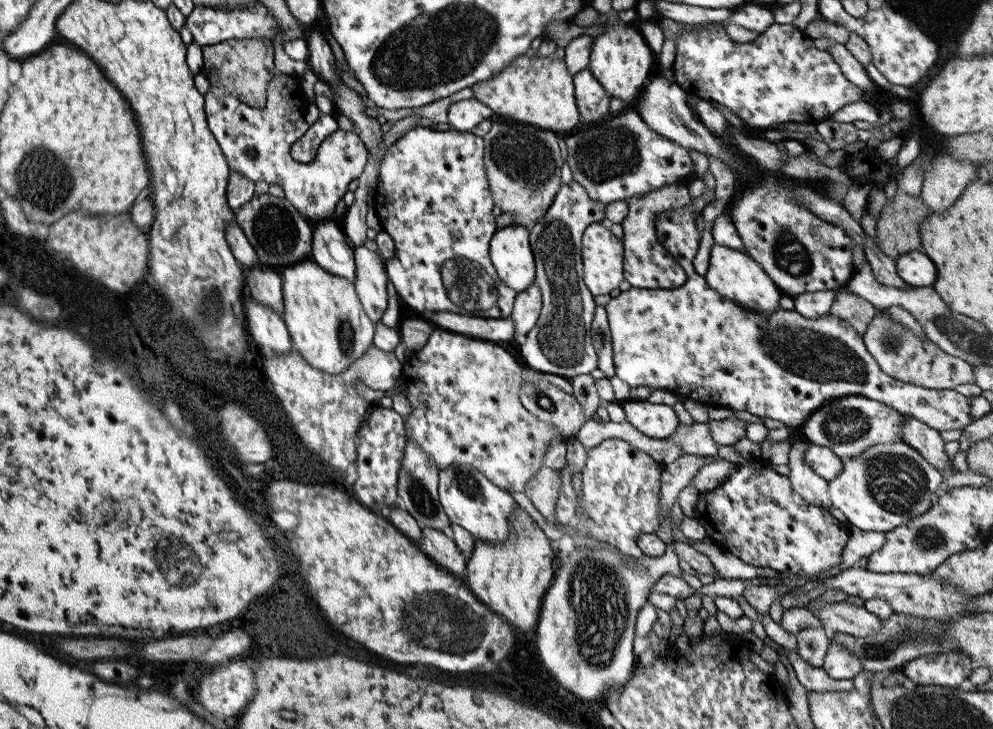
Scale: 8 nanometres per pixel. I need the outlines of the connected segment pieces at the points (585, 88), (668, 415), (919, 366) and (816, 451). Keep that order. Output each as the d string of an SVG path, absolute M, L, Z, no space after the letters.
M588 69L579 70L573 83L580 122L589 125L610 116L611 96Z
M623 401L620 403L624 409L627 422L632 424L636 430L642 432L646 436L655 439L665 439L672 433L677 431L678 425L680 424L678 416L672 406L665 404L653 404L649 401Z
M876 312L862 337L866 350L874 357L879 367L896 380L940 391L953 390L960 383L975 382L972 365L959 357L946 354L937 344L917 335L888 313Z
M807 442L807 449L804 453L805 461L813 468L820 477L822 483L834 480L843 468L842 459L836 456L830 448L818 446L813 442Z

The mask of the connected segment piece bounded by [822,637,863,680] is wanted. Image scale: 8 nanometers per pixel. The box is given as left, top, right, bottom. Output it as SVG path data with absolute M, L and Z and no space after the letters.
M829 637L828 652L824 658L823 669L828 673L830 678L834 680L844 680L844 678L854 678L860 671L863 670L861 661L848 652L845 646L837 643Z

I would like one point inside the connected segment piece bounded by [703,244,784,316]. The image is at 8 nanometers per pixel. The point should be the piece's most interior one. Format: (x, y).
(732, 274)

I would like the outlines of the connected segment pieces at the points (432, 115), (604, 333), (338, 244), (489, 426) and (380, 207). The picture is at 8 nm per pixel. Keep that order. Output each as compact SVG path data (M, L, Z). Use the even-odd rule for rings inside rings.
M471 87L464 88L458 92L452 93L446 98L440 98L440 100L434 101L431 104L422 107L403 108L400 110L388 110L380 108L372 102L372 100L363 99L365 108L377 109L379 116L384 116L388 122L396 122L406 116L418 116L418 118L426 118L434 121L435 123L448 124L448 109L452 104L464 99L474 98L474 93Z
M596 305L591 322L591 339L597 352L597 367L604 372L606 378L615 375L610 325L604 307Z
M336 219L309 223L312 229L310 260L329 273L347 278L355 284L355 248L348 246L340 223Z
M434 326L432 334L428 337L427 343L424 348L419 351L415 351L408 359L403 359L401 367L401 379L404 387L406 398L410 401L412 409L411 415L405 418L405 428L409 432L410 439L415 440L417 445L433 460L433 463L437 466L438 470L445 469L454 464L465 464L474 467L478 472L481 472L488 480L492 481L492 484L499 486L501 489L515 490L523 492L525 484L544 467L542 464L545 452L549 442L554 438L560 438L564 444L569 439L568 436L563 436L553 424L548 422L542 422L538 420L534 414L525 410L524 405L519 399L520 383L523 381L522 374L525 372L525 368L522 366L520 359L511 353L506 352L504 348L496 346L494 342L483 341L476 339L475 337L467 337L452 331L444 330Z
M418 125L414 127L413 130L408 130L400 140L396 140L396 144L386 149L381 157L382 160L379 162L380 166L378 166L378 182L375 186L374 193L372 194L374 203L371 205L379 215L380 222L382 222L383 226L382 230L392 236L392 240L395 241L395 255L392 258L387 259L385 271L388 280L394 284L398 296L404 301L405 312L411 311L413 314L418 314L422 318L430 312L442 312L443 310L455 312L462 316L480 318L503 319L510 317L517 292L513 288L510 288L506 283L503 283L502 279L497 276L496 269L489 257L492 235L497 229L497 217L492 213L495 202L485 172L484 138L479 138L468 131L464 131L463 133L456 130L442 132L430 127Z

